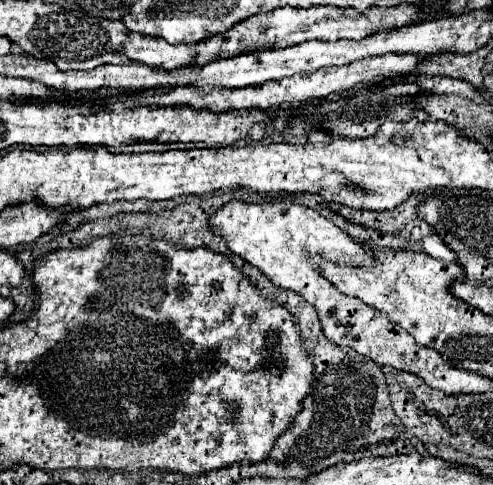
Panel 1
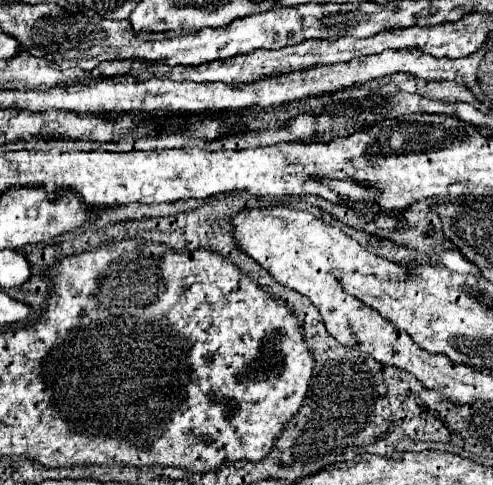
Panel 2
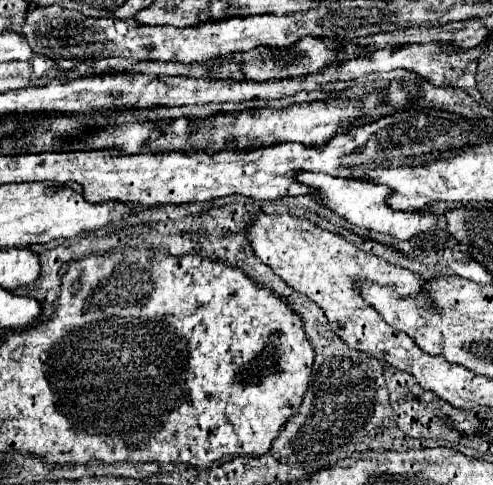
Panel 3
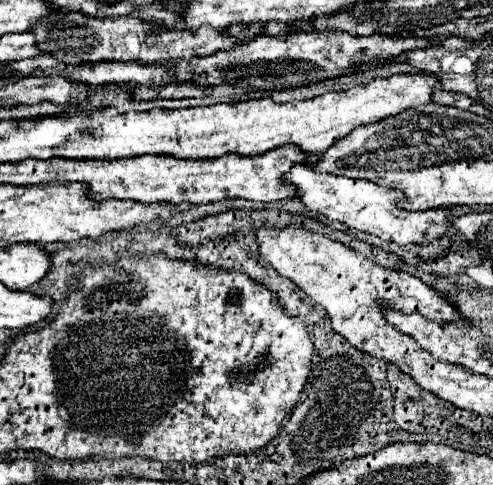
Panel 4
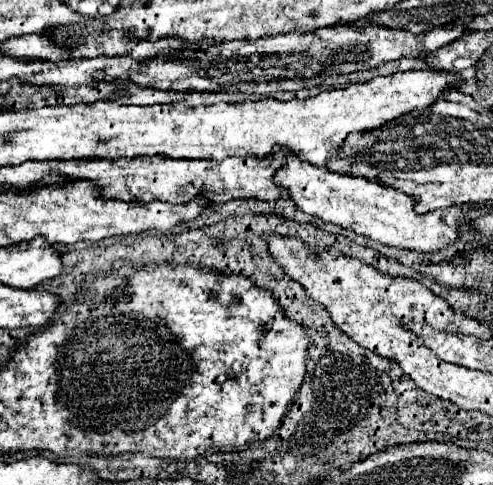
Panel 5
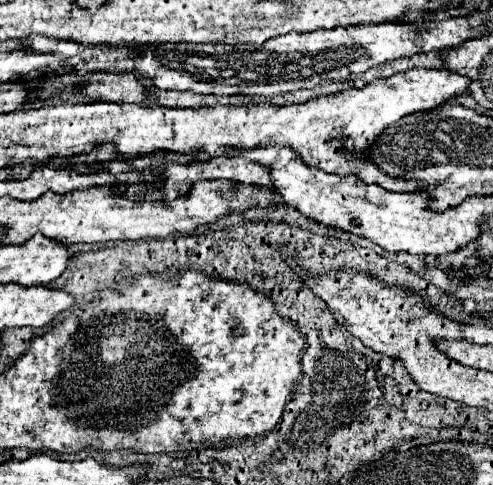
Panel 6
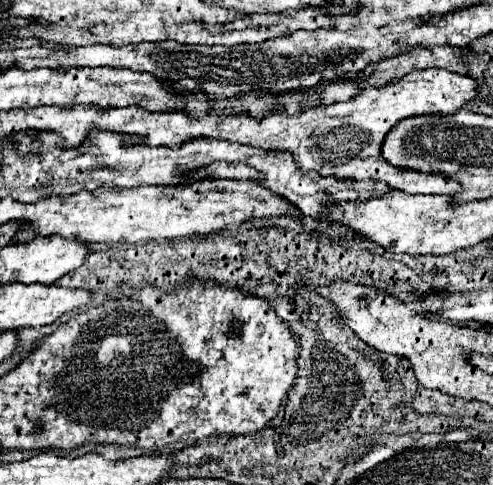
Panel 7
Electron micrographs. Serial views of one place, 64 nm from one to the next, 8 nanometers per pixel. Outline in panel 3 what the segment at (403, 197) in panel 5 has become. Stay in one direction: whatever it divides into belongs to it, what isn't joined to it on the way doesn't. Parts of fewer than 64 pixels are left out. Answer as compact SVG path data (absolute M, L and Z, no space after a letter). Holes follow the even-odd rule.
M296 172L296 180L300 184L306 184L314 190L312 200L318 204L326 206L332 210L336 216L344 218L346 222L358 226L358 228L368 228L380 234L390 234L398 240L410 240L416 236L424 236L432 232L438 224L438 218L430 212L400 212L392 210L388 206L388 198L392 196L392 190L386 188L384 184L374 184L366 180L348 180L348 178L334 178L328 174L316 174L316 172Z

